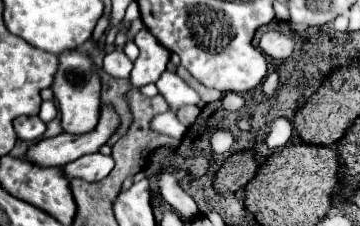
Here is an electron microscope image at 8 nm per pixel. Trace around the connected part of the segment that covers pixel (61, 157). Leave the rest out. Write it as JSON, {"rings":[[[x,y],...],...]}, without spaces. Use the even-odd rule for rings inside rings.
{"rings":[[[104,107],[94,133],[82,137],[60,133],[52,139],[40,139],[38,143],[30,145],[26,159],[40,167],[62,167],[70,161],[76,161],[82,155],[96,153],[114,133],[118,123],[118,115],[110,107]]]}

